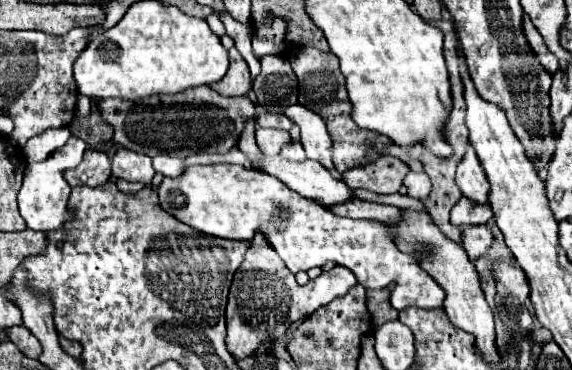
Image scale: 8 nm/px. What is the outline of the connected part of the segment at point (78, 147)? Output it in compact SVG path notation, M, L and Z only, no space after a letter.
M70 137L70 141L58 149L58 153L50 155L42 163L30 163L24 171L24 185L18 193L18 205L20 205L20 215L24 217L26 225L30 229L38 231L60 231L64 229L66 223L74 221L74 209L68 205L68 197L72 187L64 179L62 171L66 167L77 167L83 159L86 143L78 137Z

